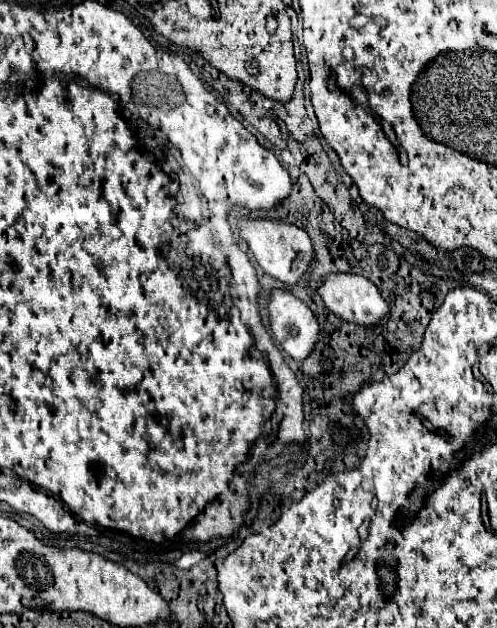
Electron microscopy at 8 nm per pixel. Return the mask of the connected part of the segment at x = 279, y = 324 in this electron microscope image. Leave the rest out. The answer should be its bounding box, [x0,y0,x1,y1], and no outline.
[267,290,319,362]

